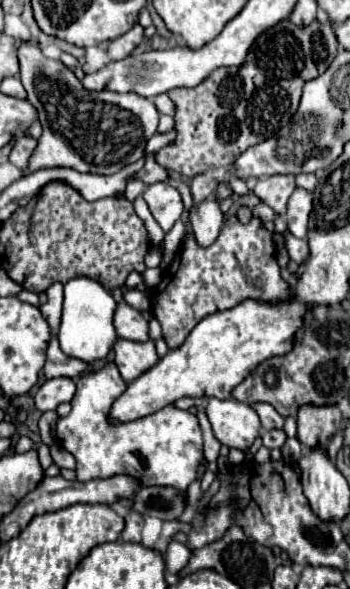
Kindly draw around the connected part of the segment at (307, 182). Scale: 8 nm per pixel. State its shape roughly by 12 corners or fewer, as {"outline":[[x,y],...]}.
{"outline":[[314,173],[296,175],[296,185],[314,191],[318,179]]}

